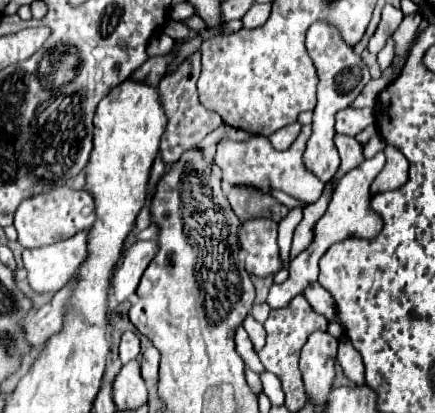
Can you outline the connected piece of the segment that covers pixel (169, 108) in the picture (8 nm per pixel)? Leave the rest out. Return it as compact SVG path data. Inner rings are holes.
M196 51L172 75L164 77L158 85L160 103L162 103L162 109L168 117L168 125L166 125L166 131L162 135L162 143L160 143L160 153L162 153L166 165L178 161L178 157L186 149L196 147L208 133L212 133L216 127L220 127L224 123L216 111L210 111L200 103L198 89L196 89L198 77L200 77L200 53Z

